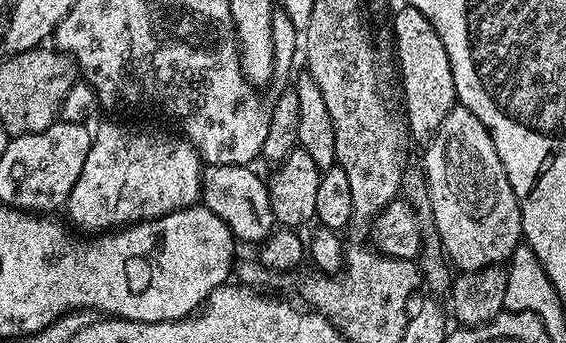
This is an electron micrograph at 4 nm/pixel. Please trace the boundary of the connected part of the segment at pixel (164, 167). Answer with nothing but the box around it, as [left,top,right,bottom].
[64,121,204,235]

